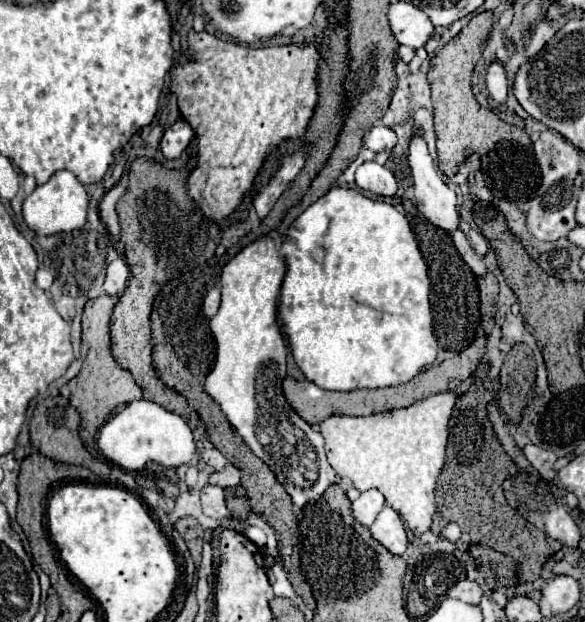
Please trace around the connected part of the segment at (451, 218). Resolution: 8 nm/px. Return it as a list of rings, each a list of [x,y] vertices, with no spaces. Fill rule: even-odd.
[[[414,130],[412,142],[410,142],[410,154],[408,154],[408,164],[412,170],[412,178],[414,178],[414,190],[416,190],[416,208],[418,212],[424,216],[426,222],[430,222],[436,228],[442,228],[444,232],[452,234],[454,230],[458,230],[460,224],[460,214],[456,210],[456,194],[454,190],[450,190],[442,178],[438,168],[432,164],[432,158],[428,154],[426,142],[420,136],[420,130]]]

